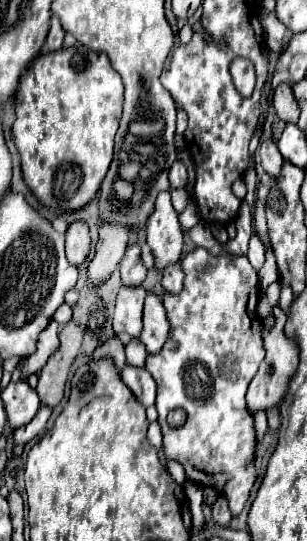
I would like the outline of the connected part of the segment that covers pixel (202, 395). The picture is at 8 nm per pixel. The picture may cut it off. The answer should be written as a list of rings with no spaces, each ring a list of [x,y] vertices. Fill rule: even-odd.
[[[195,248],[181,260],[185,272],[183,290],[179,294],[165,294],[163,304],[171,324],[169,338],[157,354],[147,354],[145,368],[157,382],[157,410],[159,424],[163,430],[163,454],[167,460],[177,460],[189,480],[201,486],[213,486],[221,496],[227,498],[233,516],[239,516],[249,492],[255,484],[255,418],[247,408],[247,386],[263,360],[263,322],[257,316],[257,272],[245,256],[219,254],[213,256],[205,248]],[[173,408],[187,412],[187,422],[179,428],[167,424],[167,414]]]

